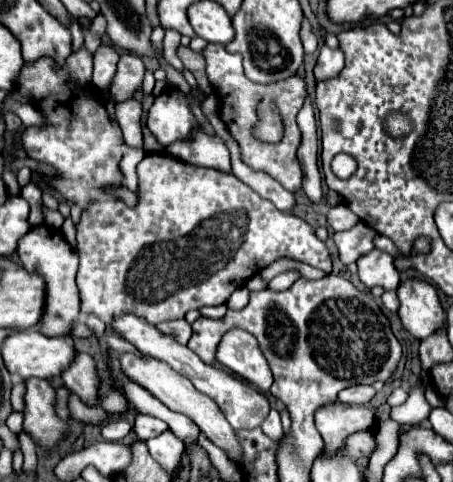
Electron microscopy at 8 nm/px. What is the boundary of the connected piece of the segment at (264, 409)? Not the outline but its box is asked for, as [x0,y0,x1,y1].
[110,314,270,430]

